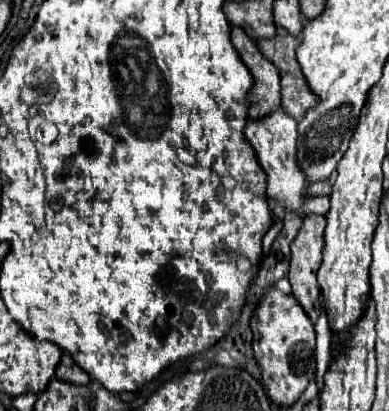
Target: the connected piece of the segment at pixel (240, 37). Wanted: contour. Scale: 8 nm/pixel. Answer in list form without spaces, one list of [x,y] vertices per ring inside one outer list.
[[[233,26],[233,30],[231,30],[231,42],[255,78],[255,84],[249,92],[249,100],[251,100],[249,116],[265,118],[265,116],[281,110],[281,94],[279,94],[281,76],[279,76],[277,66],[273,66],[273,62],[269,62],[257,50],[257,44],[237,26]]]

